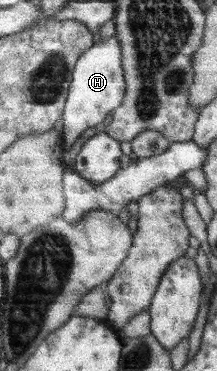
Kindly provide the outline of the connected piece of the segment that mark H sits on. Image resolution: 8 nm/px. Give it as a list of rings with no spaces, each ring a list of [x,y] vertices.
[[[115,35],[100,38],[78,59],[63,116],[62,137],[65,151],[72,150],[78,138],[111,114],[125,96],[124,69],[120,68],[120,41]]]

